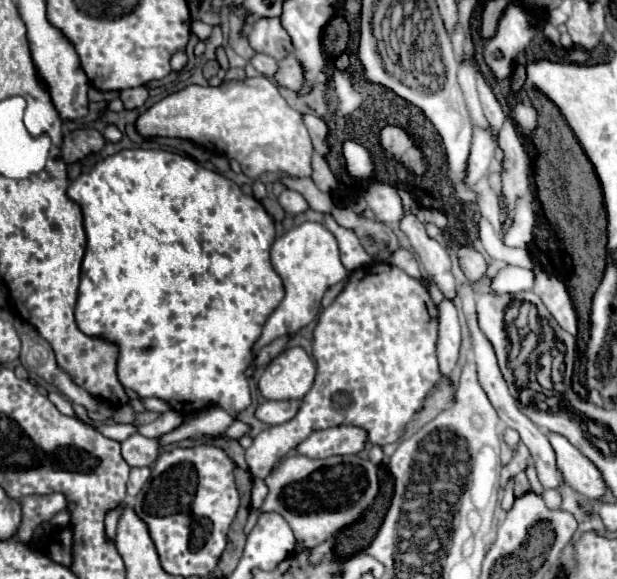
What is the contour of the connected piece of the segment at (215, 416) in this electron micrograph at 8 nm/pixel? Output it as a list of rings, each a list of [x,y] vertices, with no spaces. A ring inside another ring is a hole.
[[[212,408],[200,418],[190,420],[188,424],[182,424],[180,428],[172,430],[170,434],[164,434],[160,438],[160,444],[170,444],[170,442],[180,442],[184,438],[198,438],[198,436],[214,436],[214,434],[224,434],[234,422],[234,416],[224,412],[222,408]]]

